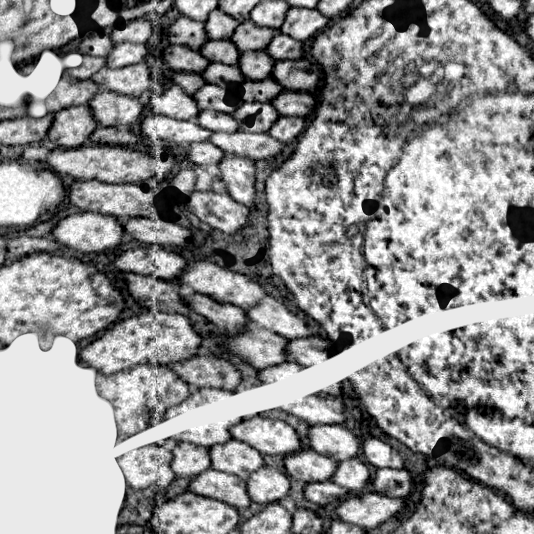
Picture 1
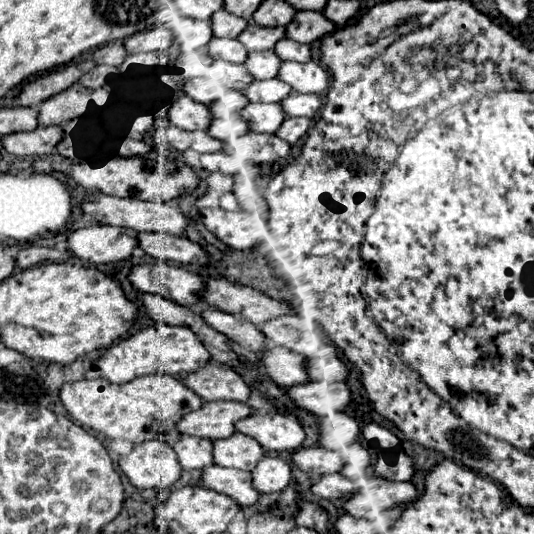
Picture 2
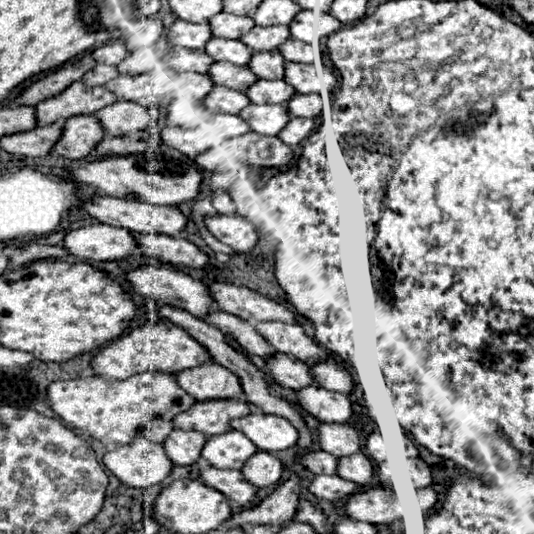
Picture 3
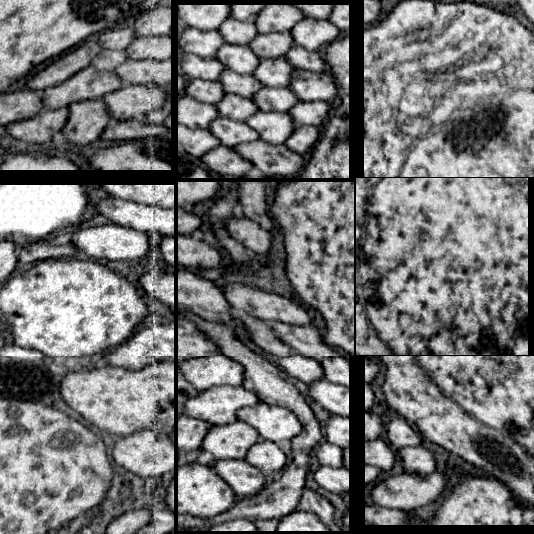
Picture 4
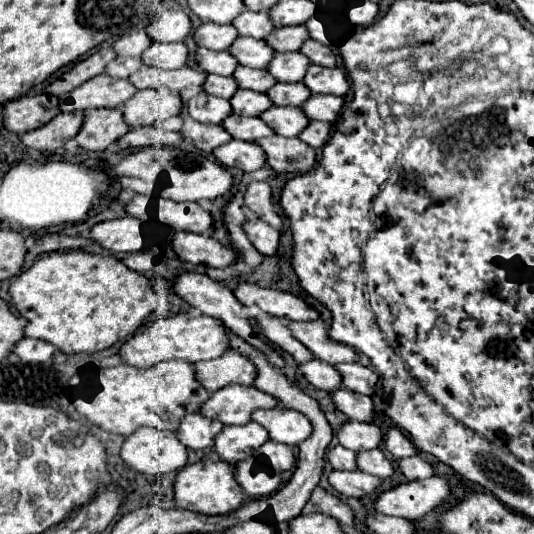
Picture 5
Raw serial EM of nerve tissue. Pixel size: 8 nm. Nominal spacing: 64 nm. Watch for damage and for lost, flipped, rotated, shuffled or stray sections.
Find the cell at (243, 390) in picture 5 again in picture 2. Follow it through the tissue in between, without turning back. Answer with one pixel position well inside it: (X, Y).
(215, 420)

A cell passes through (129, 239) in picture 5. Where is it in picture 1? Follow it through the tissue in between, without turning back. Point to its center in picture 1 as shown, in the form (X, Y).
(89, 234)

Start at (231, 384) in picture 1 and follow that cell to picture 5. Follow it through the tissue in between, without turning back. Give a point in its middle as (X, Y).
(231, 369)

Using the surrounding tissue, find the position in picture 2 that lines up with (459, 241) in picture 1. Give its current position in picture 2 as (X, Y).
(458, 240)

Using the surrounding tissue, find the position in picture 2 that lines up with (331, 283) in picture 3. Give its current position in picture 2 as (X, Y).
(347, 278)

